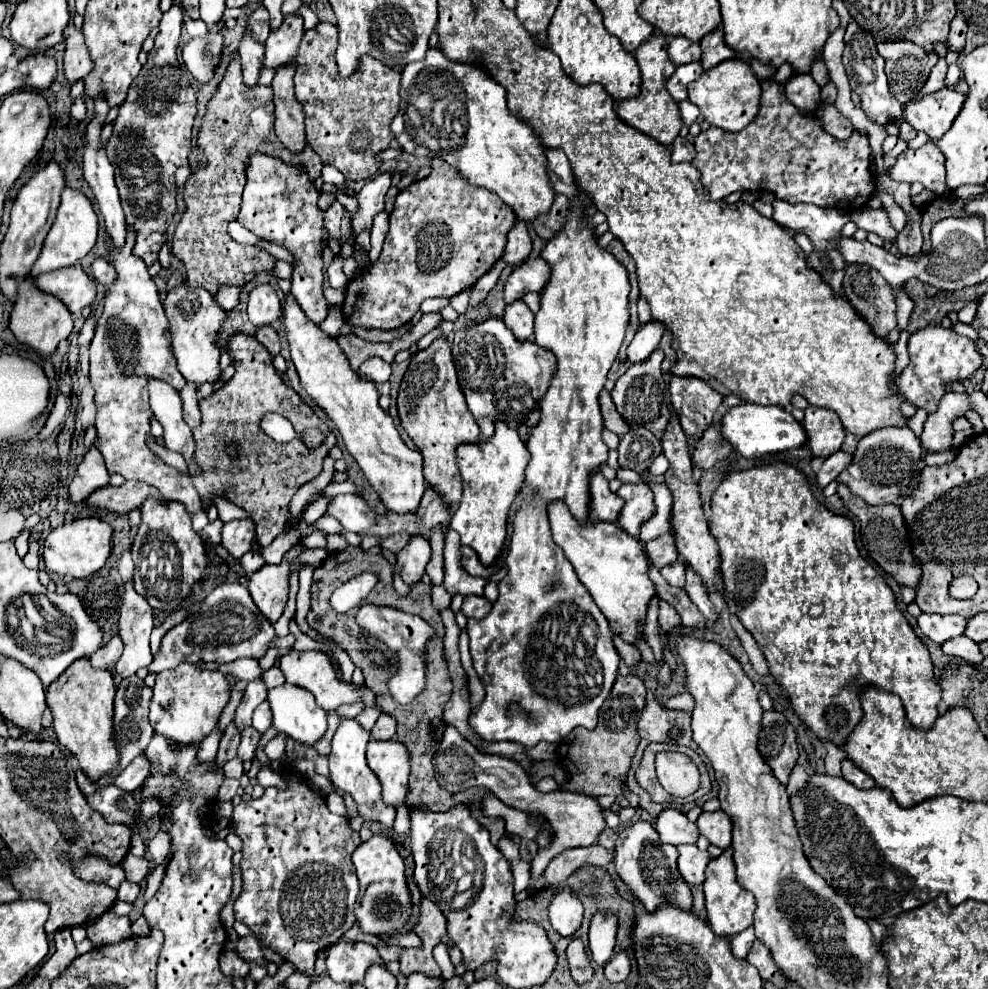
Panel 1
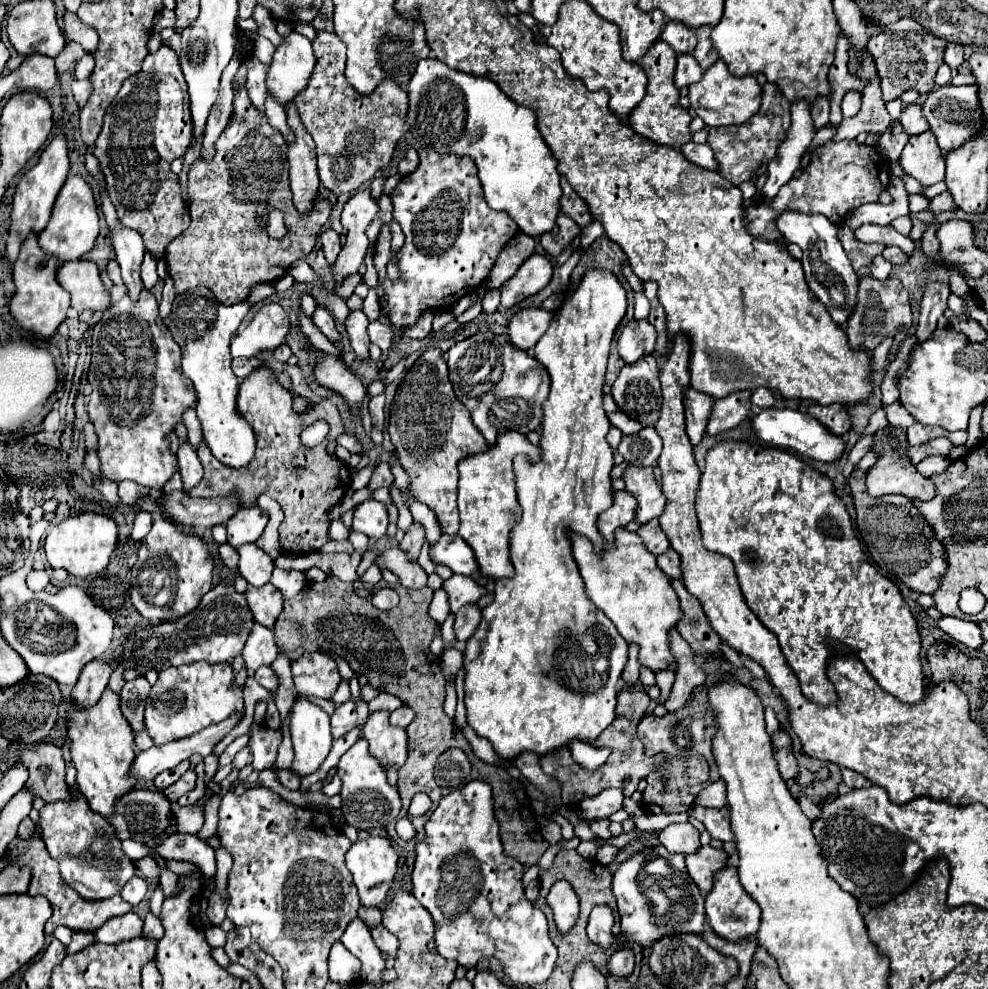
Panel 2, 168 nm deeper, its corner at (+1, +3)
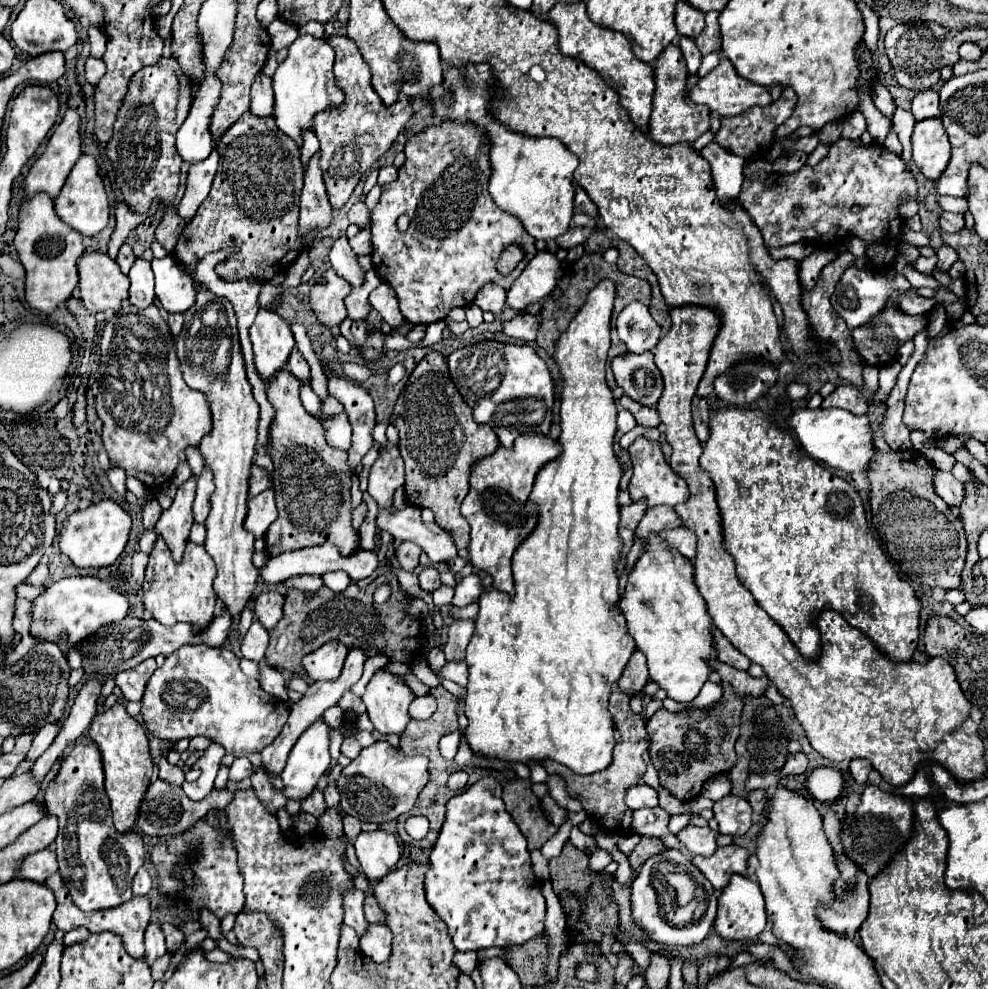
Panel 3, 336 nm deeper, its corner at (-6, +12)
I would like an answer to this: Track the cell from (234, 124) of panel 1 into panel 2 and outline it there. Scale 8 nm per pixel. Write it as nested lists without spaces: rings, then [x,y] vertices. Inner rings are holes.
[[[244,85],[236,89],[230,123],[214,147],[216,155],[212,159],[196,159],[190,167],[188,209],[192,221],[190,227],[166,247],[164,259],[168,261],[168,273],[178,293],[204,285],[220,303],[234,305],[248,297],[254,283],[280,279],[294,261],[312,251],[322,225],[328,221],[332,203],[318,191],[310,211],[300,213],[294,207],[288,181],[286,141],[280,131],[270,127],[266,115],[252,107]],[[268,205],[284,211],[288,227],[284,239],[270,239],[258,227],[258,219]]]

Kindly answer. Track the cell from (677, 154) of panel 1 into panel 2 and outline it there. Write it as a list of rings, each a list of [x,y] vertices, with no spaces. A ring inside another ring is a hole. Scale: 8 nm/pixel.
[[[688,141],[688,143],[684,143],[684,145],[680,147],[680,151],[686,155],[686,159],[688,159],[690,163],[694,163],[694,165],[698,165],[698,167],[714,169],[714,171],[716,171],[716,167],[718,167],[718,163],[716,163],[716,159],[714,159],[714,155],[712,155],[712,151],[710,151],[708,145],[698,145],[698,143],[694,143],[694,141]]]

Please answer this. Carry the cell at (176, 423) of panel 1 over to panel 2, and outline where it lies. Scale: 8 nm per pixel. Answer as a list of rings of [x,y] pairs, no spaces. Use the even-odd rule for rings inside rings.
[[[184,441],[180,443],[180,449],[178,449],[178,461],[180,461],[180,473],[182,473],[182,481],[184,481],[184,489],[192,489],[194,485],[198,485],[202,481],[202,475],[204,475],[204,469],[202,469],[202,463],[196,455],[196,449]]]

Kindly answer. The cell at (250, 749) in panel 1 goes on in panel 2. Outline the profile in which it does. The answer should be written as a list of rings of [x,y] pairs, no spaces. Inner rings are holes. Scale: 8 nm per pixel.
[[[246,745],[244,749],[240,749],[240,751],[236,753],[232,765],[234,765],[236,769],[242,769],[242,767],[246,767],[246,765],[250,765],[250,763],[252,763],[252,751],[248,751],[248,745]]]

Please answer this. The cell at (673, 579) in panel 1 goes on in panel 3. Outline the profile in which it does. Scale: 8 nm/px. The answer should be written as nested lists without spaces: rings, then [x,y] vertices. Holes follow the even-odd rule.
[[[679,526],[675,530],[665,530],[661,534],[661,538],[671,548],[675,548],[677,552],[681,552],[685,558],[693,560],[693,556],[695,556],[695,532],[693,530],[687,530],[685,526]]]

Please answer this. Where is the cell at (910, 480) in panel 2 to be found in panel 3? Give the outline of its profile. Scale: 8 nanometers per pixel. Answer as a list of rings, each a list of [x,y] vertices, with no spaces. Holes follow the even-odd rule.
[[[937,470],[937,474],[935,474],[935,492],[937,492],[949,506],[959,506],[959,502],[963,502],[963,498],[965,498],[963,484],[961,484],[959,480],[955,480],[953,474],[941,472],[941,470]]]

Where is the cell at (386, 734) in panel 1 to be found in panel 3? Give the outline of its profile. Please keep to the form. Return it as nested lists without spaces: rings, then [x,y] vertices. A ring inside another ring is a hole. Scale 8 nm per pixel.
[[[429,694],[429,696],[421,696],[421,698],[415,698],[409,706],[409,714],[411,718],[421,718],[421,720],[427,720],[431,718],[431,714],[435,712],[437,708],[437,702],[435,698]]]

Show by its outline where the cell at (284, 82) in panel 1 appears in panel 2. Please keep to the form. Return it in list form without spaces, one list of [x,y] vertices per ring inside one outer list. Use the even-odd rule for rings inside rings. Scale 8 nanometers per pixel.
[[[288,103],[286,123],[294,131],[294,141],[288,147],[288,163],[290,163],[290,187],[294,193],[294,205],[298,211],[308,211],[310,201],[316,197],[316,187],[320,187],[320,179],[316,173],[316,145],[314,139],[304,131],[304,123],[300,123],[300,113],[294,103]]]

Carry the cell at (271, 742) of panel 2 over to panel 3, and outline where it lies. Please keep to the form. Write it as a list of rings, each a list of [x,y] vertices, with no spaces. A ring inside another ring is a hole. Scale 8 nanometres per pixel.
[[[183,646],[169,654],[163,666],[159,666],[147,680],[141,700],[141,716],[147,724],[147,730],[161,740],[175,742],[181,738],[191,740],[195,736],[205,736],[211,742],[221,744],[225,752],[239,758],[261,752],[279,736],[283,724],[287,722],[289,706],[283,700],[267,694],[255,678],[245,676],[239,668],[239,658],[231,650],[211,646]]]

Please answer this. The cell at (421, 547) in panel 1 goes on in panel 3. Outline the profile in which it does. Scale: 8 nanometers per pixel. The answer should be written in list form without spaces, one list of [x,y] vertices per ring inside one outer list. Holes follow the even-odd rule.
[[[423,568],[421,574],[419,574],[419,586],[425,590],[425,592],[435,592],[439,586],[441,586],[441,580],[439,580],[439,572],[435,568]]]

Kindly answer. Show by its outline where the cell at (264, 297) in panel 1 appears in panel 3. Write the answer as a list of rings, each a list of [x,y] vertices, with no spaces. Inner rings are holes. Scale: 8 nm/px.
[[[259,308],[257,318],[251,326],[253,342],[253,364],[263,380],[271,380],[283,366],[295,346],[293,334],[285,318],[275,310]]]

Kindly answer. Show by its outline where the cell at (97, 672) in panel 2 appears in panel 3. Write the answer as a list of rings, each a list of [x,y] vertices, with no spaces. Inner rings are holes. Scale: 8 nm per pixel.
[[[89,678],[87,684],[79,690],[79,696],[77,696],[75,704],[71,706],[69,716],[65,718],[65,724],[63,724],[61,732],[57,734],[53,744],[47,748],[47,752],[35,760],[35,766],[31,770],[35,774],[35,780],[39,780],[39,778],[43,780],[45,774],[49,772],[49,768],[53,766],[53,762],[63,754],[63,750],[71,742],[75,742],[85,732],[85,728],[91,724],[91,720],[97,712],[99,690],[101,690],[101,682],[95,680],[95,678]]]

